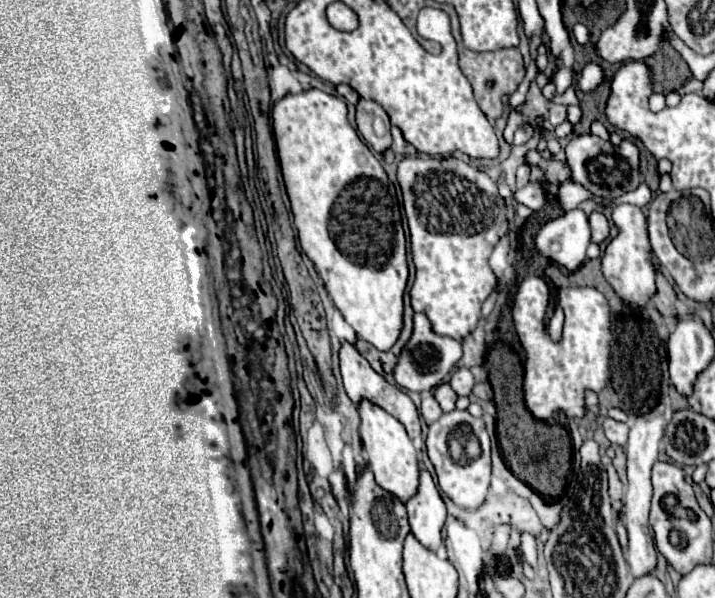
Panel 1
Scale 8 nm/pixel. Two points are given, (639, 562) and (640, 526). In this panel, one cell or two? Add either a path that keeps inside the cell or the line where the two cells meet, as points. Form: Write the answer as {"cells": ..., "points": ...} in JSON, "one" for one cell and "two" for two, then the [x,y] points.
{"cells":"one","points":[[639,545]]}

